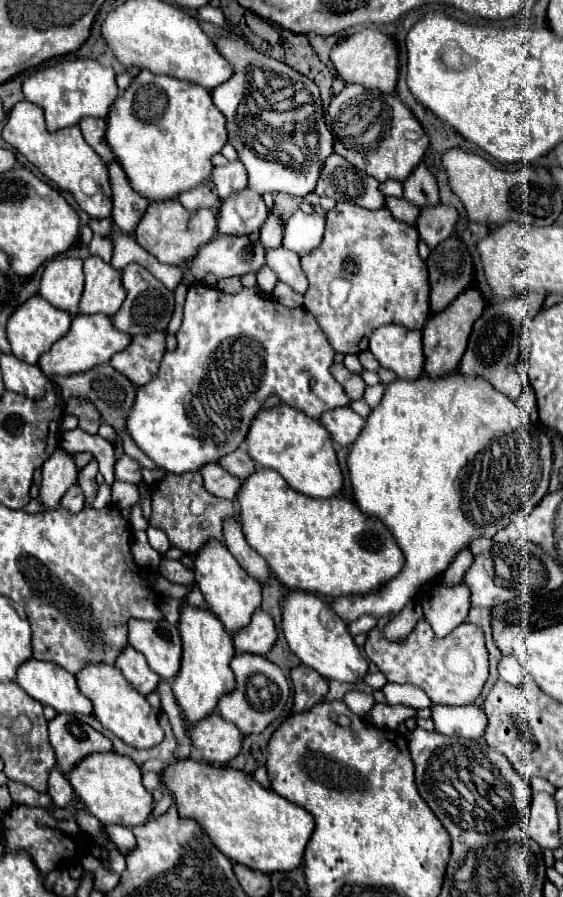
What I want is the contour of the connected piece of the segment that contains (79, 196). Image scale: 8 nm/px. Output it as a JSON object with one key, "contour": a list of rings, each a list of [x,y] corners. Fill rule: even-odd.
{"contour":[[[21,101],[9,113],[9,119],[3,127],[3,139],[15,149],[19,149],[47,179],[55,181],[61,189],[69,191],[79,203],[79,207],[89,213],[89,217],[103,219],[111,215],[111,185],[107,165],[87,145],[79,125],[49,133],[41,109],[29,101]]]}

